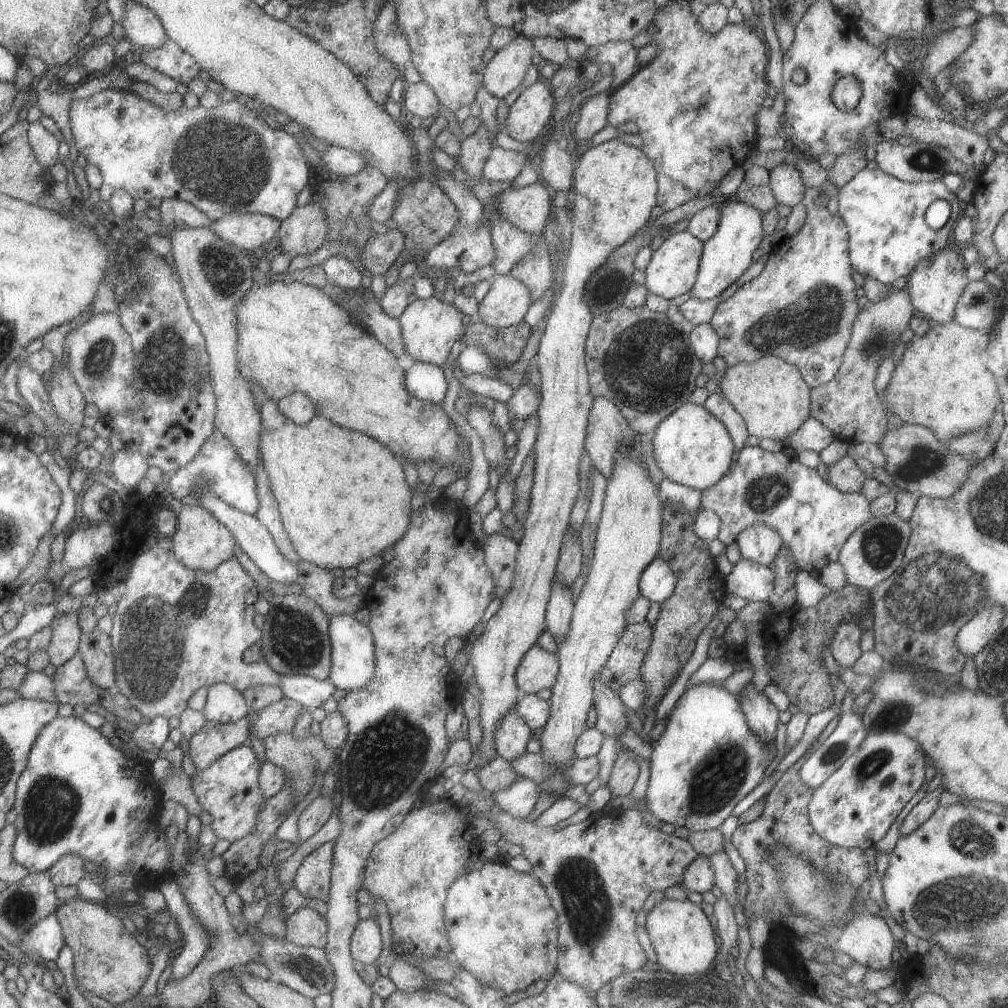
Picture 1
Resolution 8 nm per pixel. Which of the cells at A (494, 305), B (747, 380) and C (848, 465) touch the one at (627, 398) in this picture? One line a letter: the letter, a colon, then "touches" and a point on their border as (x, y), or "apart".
A: apart
B: apart
C: apart

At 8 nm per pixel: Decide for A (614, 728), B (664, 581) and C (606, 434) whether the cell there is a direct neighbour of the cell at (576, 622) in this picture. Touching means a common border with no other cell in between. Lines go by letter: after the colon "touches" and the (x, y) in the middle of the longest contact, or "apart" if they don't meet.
A: touches (591, 687)
B: touches (641, 570)
C: touches (617, 450)

